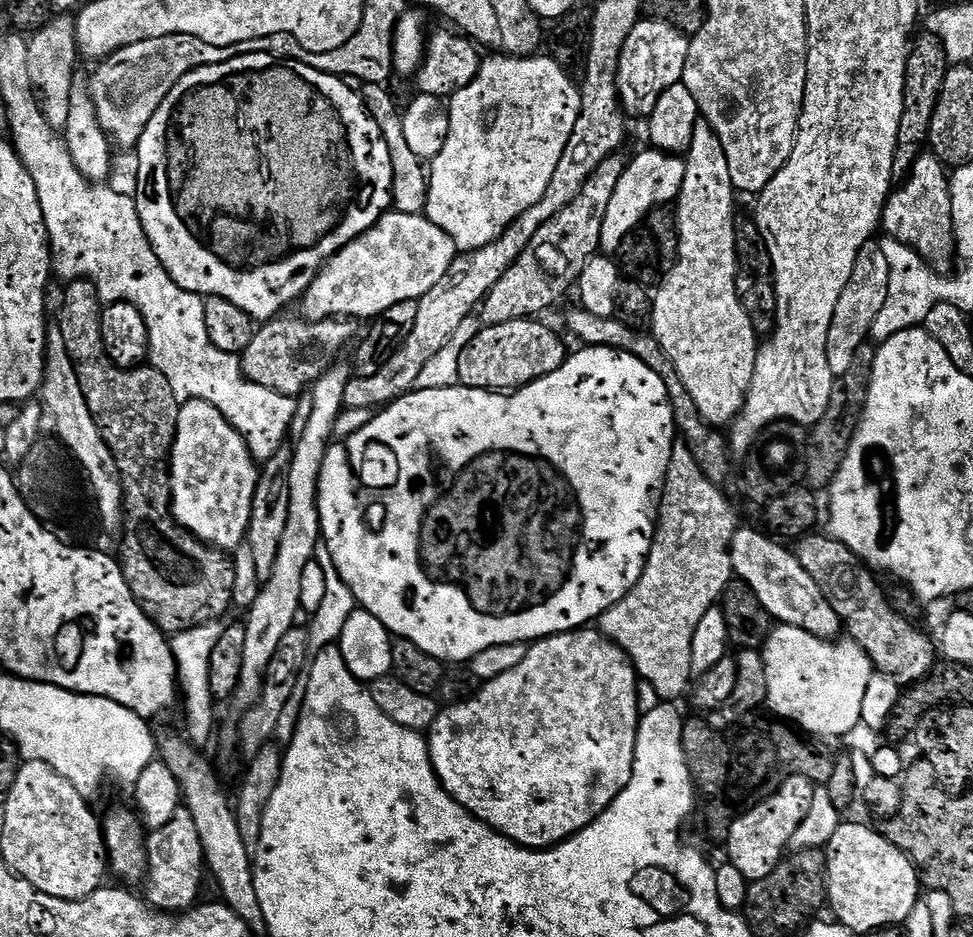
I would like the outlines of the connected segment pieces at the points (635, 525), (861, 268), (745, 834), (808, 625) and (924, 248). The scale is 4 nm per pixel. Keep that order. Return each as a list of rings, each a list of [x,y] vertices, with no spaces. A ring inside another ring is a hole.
[[[584,346],[579,350],[581,352],[573,351],[564,361],[564,365],[558,370],[554,370],[554,374],[546,374],[542,378],[530,382],[524,388],[509,392],[490,392],[487,388],[466,388],[463,386],[439,388],[438,390],[416,388],[379,409],[373,415],[372,421],[366,426],[362,426],[362,430],[358,430],[358,434],[354,434],[346,441],[333,443],[329,447],[326,458],[322,462],[322,474],[318,478],[318,514],[320,515],[322,543],[330,550],[330,558],[334,558],[334,566],[338,566],[338,574],[342,578],[342,582],[346,582],[346,586],[350,586],[357,605],[363,611],[374,614],[374,618],[378,618],[378,622],[382,622],[382,626],[386,626],[386,630],[391,632],[393,637],[414,642],[414,646],[418,646],[418,650],[426,650],[426,654],[430,654],[435,660],[441,662],[470,662],[475,656],[482,654],[482,650],[490,650],[490,646],[502,646],[506,642],[528,644],[543,640],[545,636],[556,636],[560,632],[575,632],[591,625],[593,622],[599,621],[600,615],[606,610],[610,610],[610,606],[622,602],[622,598],[626,598],[626,594],[630,594],[630,590],[638,582],[638,578],[642,578],[642,570],[646,566],[648,555],[652,553],[652,536],[656,533],[655,519],[658,515],[658,504],[654,496],[652,500],[652,492],[660,494],[664,490],[664,479],[670,466],[672,446],[678,440],[676,415],[672,412],[672,404],[668,401],[668,391],[662,378],[658,378],[658,374],[654,374],[654,370],[650,370],[650,366],[646,366],[646,362],[642,362],[625,352],[620,352],[616,348]]]
[[[875,239],[867,240],[862,250],[858,250],[854,274],[850,274],[850,282],[846,282],[846,290],[842,290],[838,306],[834,306],[834,322],[830,322],[830,334],[826,338],[826,358],[830,360],[833,377],[846,374],[850,362],[854,362],[854,354],[858,354],[858,346],[869,343],[871,327],[886,303],[889,289],[890,264],[886,262],[886,254]]]
[[[795,776],[786,782],[770,798],[742,814],[733,824],[726,841],[728,847],[727,863],[738,868],[739,873],[751,882],[766,878],[785,859],[789,851],[788,843],[794,838],[794,830],[802,826],[802,818],[810,811],[814,803],[814,790],[817,785],[812,781]]]
[[[737,527],[730,546],[730,562],[735,579],[746,582],[746,586],[754,590],[758,602],[762,602],[773,621],[789,624],[798,630],[806,630],[823,640],[839,637],[842,632],[840,616],[834,606],[830,606],[822,586],[818,586],[806,566],[798,562],[795,551],[791,547],[783,546],[788,547],[767,531]]]
[[[925,152],[916,160],[907,180],[889,195],[881,216],[881,227],[891,239],[914,248],[931,268],[949,273],[957,257],[952,212],[951,181],[947,167],[933,153]]]

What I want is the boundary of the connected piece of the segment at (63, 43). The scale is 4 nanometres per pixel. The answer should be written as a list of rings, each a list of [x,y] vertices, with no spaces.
[[[53,15],[51,22],[42,26],[42,30],[31,33],[28,40],[30,82],[49,126],[57,130],[62,130],[66,126],[66,118],[70,118],[70,90],[74,86],[74,78],[78,75],[76,60],[78,61],[78,49],[75,15]]]

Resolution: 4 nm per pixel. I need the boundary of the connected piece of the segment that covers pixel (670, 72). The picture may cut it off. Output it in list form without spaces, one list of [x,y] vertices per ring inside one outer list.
[[[644,18],[630,30],[630,38],[626,38],[626,46],[622,46],[622,58],[618,62],[618,94],[620,105],[629,117],[646,118],[658,106],[658,98],[670,90],[670,86],[681,83],[686,70],[686,54],[688,53],[689,37],[682,35],[674,25],[659,18]]]

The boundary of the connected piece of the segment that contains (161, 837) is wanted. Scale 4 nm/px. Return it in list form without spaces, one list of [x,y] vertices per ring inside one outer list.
[[[181,806],[166,822],[166,826],[155,829],[147,837],[148,841],[148,893],[146,899],[153,908],[162,912],[179,914],[191,909],[201,899],[200,883],[206,878],[206,859],[202,838],[190,810]]]

